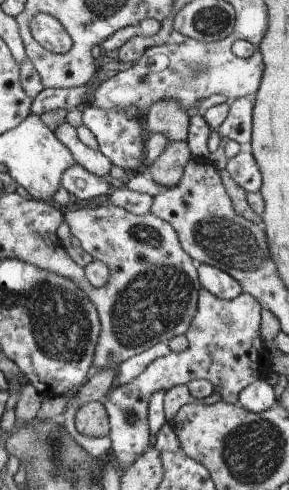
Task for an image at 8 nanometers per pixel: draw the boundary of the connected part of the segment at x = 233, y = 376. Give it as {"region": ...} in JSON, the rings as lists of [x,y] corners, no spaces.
{"region":[[[206,288],[199,291],[198,311],[185,336],[189,341],[187,350],[170,352],[155,359],[136,379],[126,385],[114,385],[104,401],[111,419],[112,448],[110,455],[119,473],[150,445],[151,429],[148,427],[148,401],[159,391],[172,386],[190,383],[192,380],[208,380],[219,392],[222,401],[236,404],[239,395],[254,381],[266,380],[270,371],[269,357],[264,355],[264,343],[260,339],[260,302],[255,296],[243,292],[238,298],[225,300]]]}

